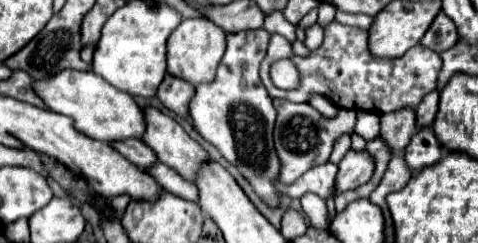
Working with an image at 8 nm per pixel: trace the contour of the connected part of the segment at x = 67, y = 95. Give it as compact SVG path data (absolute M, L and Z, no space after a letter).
M74 69L58 71L50 79L34 81L32 89L50 111L72 117L74 129L84 133L86 137L106 143L124 139L122 143L114 143L112 147L136 167L146 169L156 163L156 155L154 151L150 151L150 147L146 147L140 139L130 139L130 137L140 137L142 131L146 129L142 109L136 105L136 101L130 95L118 91L116 87L106 83L100 75L94 75L94 71L74 71Z

